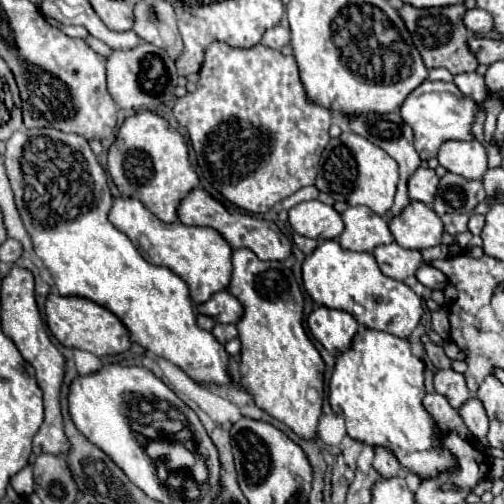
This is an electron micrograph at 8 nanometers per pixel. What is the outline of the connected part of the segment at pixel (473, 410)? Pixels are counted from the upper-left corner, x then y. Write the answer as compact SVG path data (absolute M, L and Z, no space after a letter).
M473 397L467 403L463 403L463 407L459 409L459 415L463 417L465 425L477 439L485 439L487 429L489 429L489 419L487 419L487 413L483 411L483 403L479 403L479 399Z

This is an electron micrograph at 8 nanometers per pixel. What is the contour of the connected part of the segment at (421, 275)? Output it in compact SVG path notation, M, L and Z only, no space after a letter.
M431 265L419 267L417 273L415 273L415 277L417 277L423 285L427 285L427 287L431 287L431 289L445 289L447 283L449 283L447 277L445 277L439 269L435 269L435 267L431 267Z

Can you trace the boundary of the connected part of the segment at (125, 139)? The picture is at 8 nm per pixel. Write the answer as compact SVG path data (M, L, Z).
M139 111L123 121L123 125L119 127L117 137L107 153L107 171L113 179L113 183L117 185L117 189L121 191L121 195L139 199L155 217L159 217L165 223L177 221L175 211L177 211L179 201L191 189L195 189L199 185L199 177L189 161L189 149L187 149L185 137L177 129L173 129L161 115L157 115L153 111Z

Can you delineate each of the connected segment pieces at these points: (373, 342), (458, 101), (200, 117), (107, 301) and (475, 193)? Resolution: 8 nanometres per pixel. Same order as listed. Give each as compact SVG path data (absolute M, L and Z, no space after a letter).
M359 325L351 347L337 355L329 381L329 403L337 415L343 413L349 437L373 447L383 445L391 449L413 475L435 477L441 471L453 469L455 457L441 449L439 437L433 431L435 423L421 405L425 397L423 371L425 365L411 353L407 339Z
M423 81L401 105L401 117L403 121L413 129L415 135L415 149L421 159L431 159L437 155L439 145L447 139L473 139L471 123L475 103L473 99L465 97L455 83L445 81Z
M211 43L205 51L205 61L201 65L201 71L199 71L199 81L197 81L197 89L193 93L187 93L183 97L177 97L175 101L175 107L173 107L173 115L175 119L179 121L179 125L183 125L189 133L189 139L191 139L191 145L197 153L197 163L203 171L203 177L227 199L231 201L233 205L237 205L239 209L245 209L249 213L267 213L275 203L283 201L285 197L293 195L297 189L301 187L307 187L307 185L313 185L315 183L315 177L317 177L317 167L319 167L319 155L323 153L325 145L329 143L329 125L333 121L331 117L331 111L325 109L325 107L319 107L315 101L311 101L305 93L305 87L299 79L299 71L297 71L297 63L293 57L285 57L281 51L277 49L271 49L271 47L263 47L261 43L255 45L255 47L249 47L249 49L235 49L235 47L229 47L227 43Z
M25 129L15 131L7 141L5 167L15 193L17 211L23 219L23 225L33 241L33 249L43 265L53 275L57 291L65 297L85 297L121 319L129 331L129 339L147 351L163 357L183 369L195 383L211 385L229 385L229 353L223 343L215 339L211 331L197 327L193 303L189 297L187 283L167 267L157 267L147 263L135 245L123 235L111 221L107 213L111 209L111 193L107 187L107 175L97 163L95 153L91 151L87 139L75 133L63 133L57 129Z
M445 173L439 181L439 189L435 193L433 211L437 215L445 213L469 213L481 201L485 201L483 183L475 179L463 179L455 173Z

